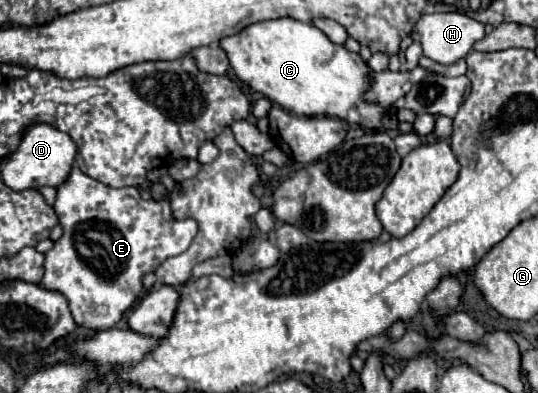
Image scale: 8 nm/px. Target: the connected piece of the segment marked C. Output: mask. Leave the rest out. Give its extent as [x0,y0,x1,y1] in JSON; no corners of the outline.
[219,18,385,130]

